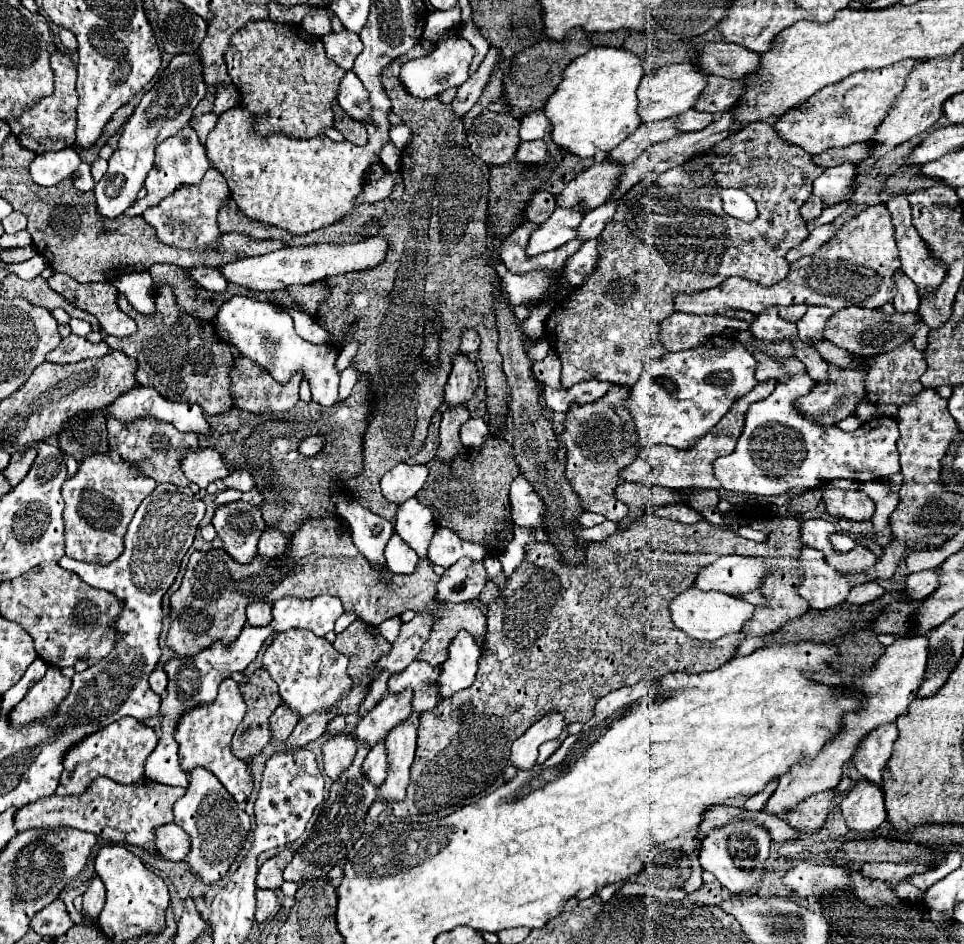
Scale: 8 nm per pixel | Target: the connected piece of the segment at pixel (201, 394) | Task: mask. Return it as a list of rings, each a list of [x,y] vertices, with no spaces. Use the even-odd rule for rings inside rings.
[[[160,284],[154,286],[154,314],[140,314],[136,312],[136,308],[126,300],[124,294],[118,294],[118,306],[124,314],[128,314],[130,318],[134,318],[138,330],[132,336],[126,338],[114,338],[114,336],[106,336],[106,344],[110,350],[120,350],[124,352],[128,358],[136,360],[136,382],[142,386],[154,386],[166,400],[172,402],[188,402],[188,404],[198,404],[206,414],[222,414],[226,410],[232,408],[232,400],[230,400],[230,366],[232,366],[232,352],[226,344],[222,344],[218,340],[218,334],[214,332],[214,324],[194,318],[190,314],[186,314],[178,304],[176,304],[176,296],[172,292],[172,286],[168,284]]]

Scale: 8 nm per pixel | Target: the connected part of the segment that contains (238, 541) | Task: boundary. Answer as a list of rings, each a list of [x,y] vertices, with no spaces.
[[[244,500],[218,506],[212,524],[224,542],[224,550],[236,562],[250,562],[254,558],[258,534],[266,528],[260,508]]]

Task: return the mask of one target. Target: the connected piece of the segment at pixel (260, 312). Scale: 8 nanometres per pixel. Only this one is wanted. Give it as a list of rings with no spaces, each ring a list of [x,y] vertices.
[[[234,296],[226,304],[222,304],[214,324],[218,326],[218,330],[222,330],[222,342],[230,342],[242,356],[258,360],[260,366],[266,370],[270,368],[278,382],[286,382],[290,374],[302,370],[302,374],[310,382],[314,402],[328,407],[337,401],[340,374],[334,368],[334,360],[338,356],[338,350],[326,344],[310,344],[302,340],[294,332],[290,314],[282,308],[244,296]]]

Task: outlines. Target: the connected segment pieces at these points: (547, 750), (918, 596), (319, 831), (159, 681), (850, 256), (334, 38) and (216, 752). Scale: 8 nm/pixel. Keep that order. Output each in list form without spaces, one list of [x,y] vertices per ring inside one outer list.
[[[548,740],[548,742],[544,742],[542,746],[539,747],[539,755],[538,762],[542,764],[542,762],[546,762],[558,748],[560,748],[560,744],[562,744],[562,740]]]
[[[924,570],[918,574],[910,574],[906,578],[906,600],[908,602],[918,602],[924,600],[926,596],[930,596],[934,592],[934,588],[938,588],[938,574],[940,570]]]
[[[358,744],[352,764],[340,774],[340,778],[336,782],[332,782],[330,796],[328,796],[328,800],[322,802],[320,816],[318,816],[310,836],[294,852],[292,862],[284,868],[284,880],[302,884],[306,878],[320,878],[322,874],[328,874],[332,870],[332,866],[336,866],[340,860],[346,858],[348,848],[362,836],[362,832],[366,828],[364,816],[366,816],[370,804],[378,798],[378,788],[362,772],[362,762],[364,762],[366,754],[368,754],[368,748],[364,744]]]
[[[160,666],[150,674],[150,688],[158,696],[164,696],[164,692],[166,692],[166,672]]]
[[[884,204],[868,206],[862,214],[848,220],[830,242],[826,242],[812,256],[800,258],[794,266],[790,266],[788,276],[778,286],[758,286],[756,282],[744,278],[728,278],[726,282],[692,292],[692,294],[676,294],[676,310],[686,314],[716,314],[722,308],[740,308],[752,314],[762,312],[766,306],[790,306],[790,304],[806,304],[806,306],[828,306],[832,310],[842,310],[848,306],[860,308],[882,308],[886,302],[892,302],[896,296],[894,272],[900,270],[898,246],[894,240],[892,216]]]
[[[350,30],[328,32],[320,40],[322,40],[322,44],[326,48],[326,56],[330,60],[334,60],[344,70],[352,70],[356,56],[362,52],[362,42],[354,32],[350,32]]]
[[[226,678],[220,684],[216,702],[210,706],[200,706],[200,708],[186,712],[174,734],[176,742],[180,744],[182,768],[186,772],[190,772],[192,768],[204,766],[222,782],[224,788],[228,788],[228,792],[236,798],[236,802],[248,800],[248,796],[252,794],[252,786],[254,786],[252,774],[248,772],[248,764],[244,760],[236,758],[232,752],[232,736],[234,736],[238,722],[242,722],[244,712],[246,712],[246,704],[242,700],[238,684],[230,678]]]

